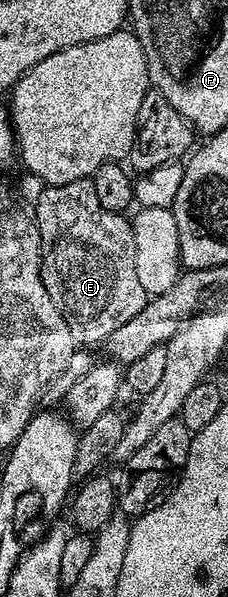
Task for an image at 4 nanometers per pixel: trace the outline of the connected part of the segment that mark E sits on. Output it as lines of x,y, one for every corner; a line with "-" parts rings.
91,178
74,180
61,186
44,186
41,191
41,194
34,198
34,205
42,244
42,284
46,284
46,292
50,292
50,300
54,300
58,312
62,312
72,333
73,343
103,343
112,335
114,328
122,328
126,320
138,316
138,312
142,312
144,305
150,301
150,295
138,281
138,271
134,264
132,223
124,214
106,212
106,208
98,204
98,192
94,192

